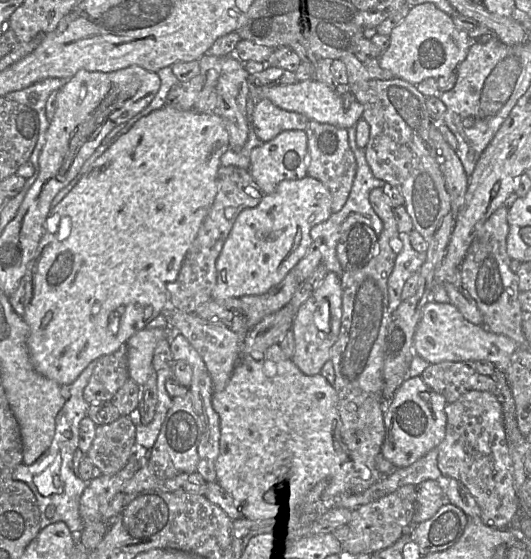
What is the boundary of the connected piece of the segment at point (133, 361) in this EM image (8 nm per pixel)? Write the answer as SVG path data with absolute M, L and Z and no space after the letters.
M145 327L126 342L129 378L139 386L142 386L149 378L157 343L162 339L169 339L169 336L168 329Z

